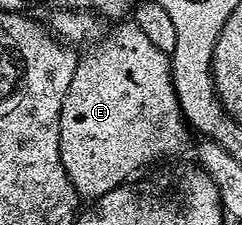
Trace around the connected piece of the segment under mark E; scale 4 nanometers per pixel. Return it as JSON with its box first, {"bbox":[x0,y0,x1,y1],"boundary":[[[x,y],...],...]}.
{"bbox":[60,22,188,198],"boundary":[[[118,22],[78,61],[72,74],[72,86],[60,110],[60,162],[78,191],[79,197],[97,198],[108,190],[127,183],[137,168],[174,152],[186,144],[188,125],[176,98],[174,79],[170,73],[170,56],[156,50],[148,37],[133,22]]]}

